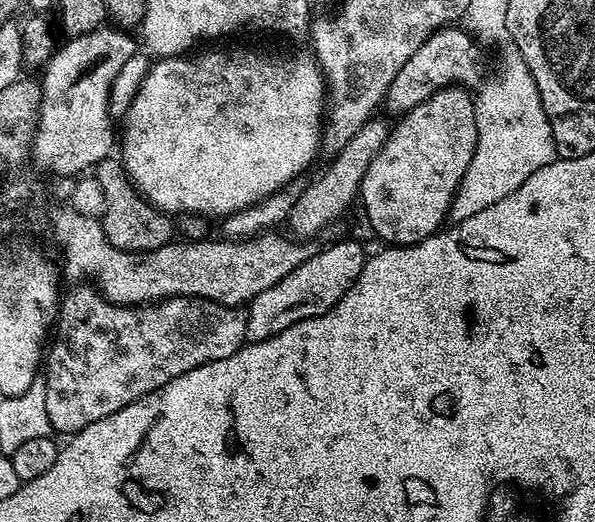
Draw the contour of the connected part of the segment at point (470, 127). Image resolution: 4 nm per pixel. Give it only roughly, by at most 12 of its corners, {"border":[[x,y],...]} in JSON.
{"border":[[438,90],[397,120],[358,197],[388,246],[445,227],[476,102]]}

